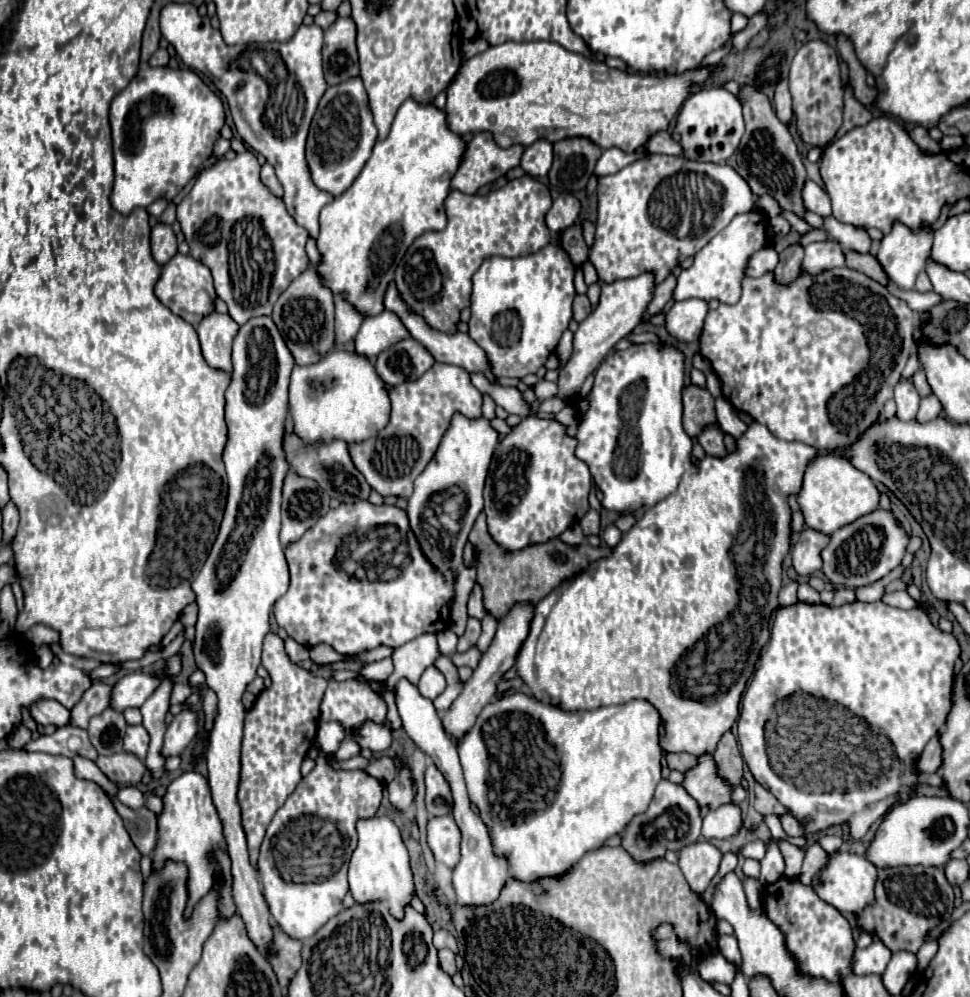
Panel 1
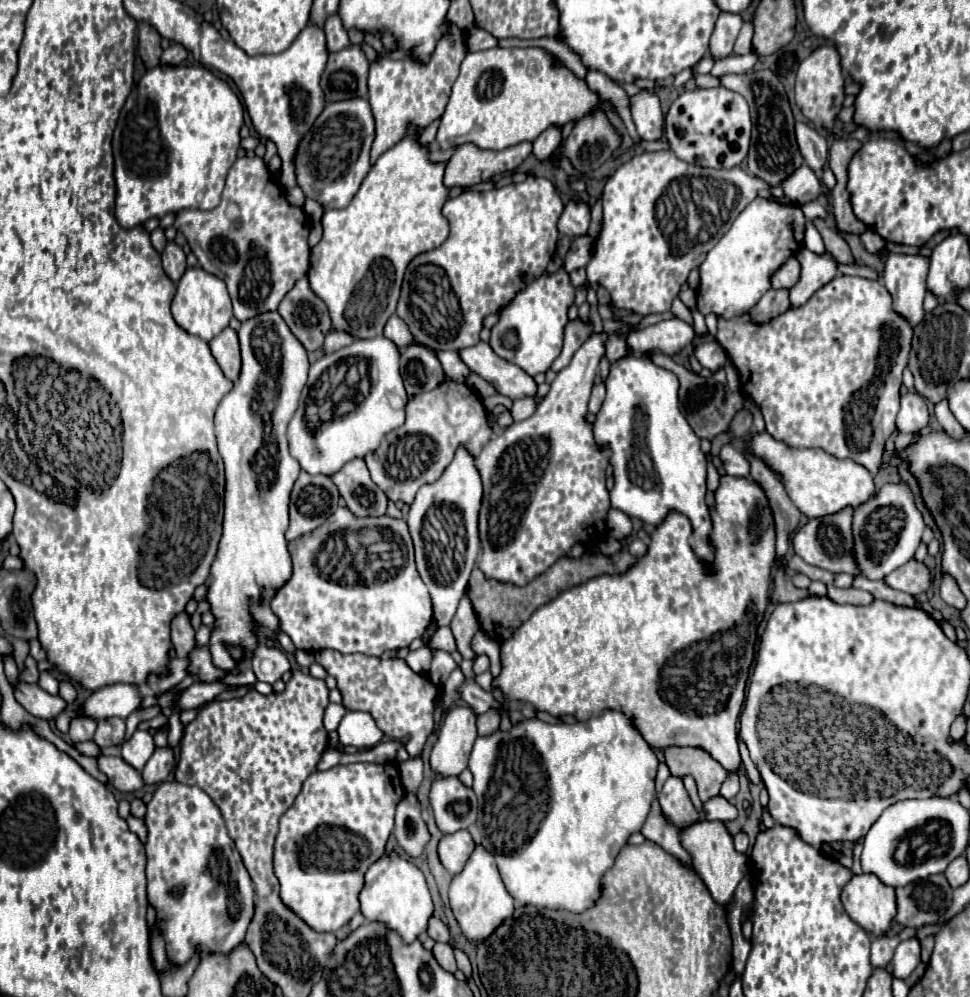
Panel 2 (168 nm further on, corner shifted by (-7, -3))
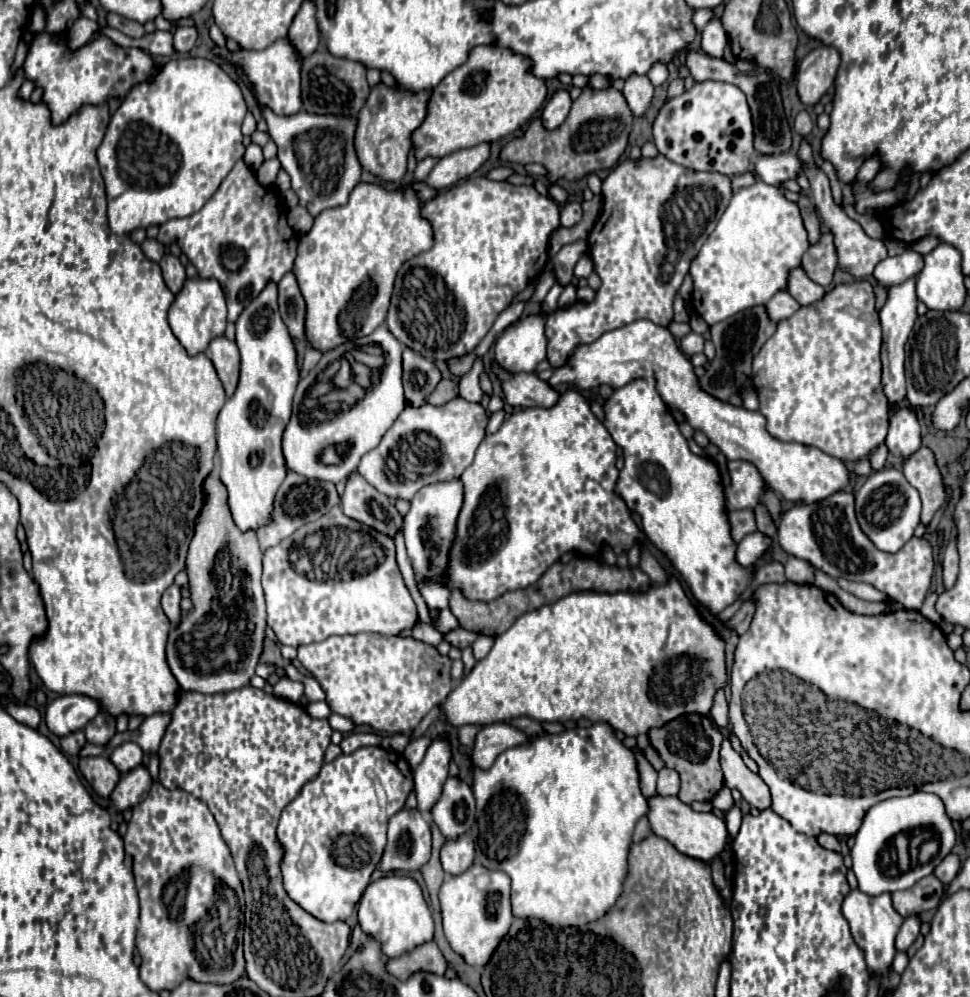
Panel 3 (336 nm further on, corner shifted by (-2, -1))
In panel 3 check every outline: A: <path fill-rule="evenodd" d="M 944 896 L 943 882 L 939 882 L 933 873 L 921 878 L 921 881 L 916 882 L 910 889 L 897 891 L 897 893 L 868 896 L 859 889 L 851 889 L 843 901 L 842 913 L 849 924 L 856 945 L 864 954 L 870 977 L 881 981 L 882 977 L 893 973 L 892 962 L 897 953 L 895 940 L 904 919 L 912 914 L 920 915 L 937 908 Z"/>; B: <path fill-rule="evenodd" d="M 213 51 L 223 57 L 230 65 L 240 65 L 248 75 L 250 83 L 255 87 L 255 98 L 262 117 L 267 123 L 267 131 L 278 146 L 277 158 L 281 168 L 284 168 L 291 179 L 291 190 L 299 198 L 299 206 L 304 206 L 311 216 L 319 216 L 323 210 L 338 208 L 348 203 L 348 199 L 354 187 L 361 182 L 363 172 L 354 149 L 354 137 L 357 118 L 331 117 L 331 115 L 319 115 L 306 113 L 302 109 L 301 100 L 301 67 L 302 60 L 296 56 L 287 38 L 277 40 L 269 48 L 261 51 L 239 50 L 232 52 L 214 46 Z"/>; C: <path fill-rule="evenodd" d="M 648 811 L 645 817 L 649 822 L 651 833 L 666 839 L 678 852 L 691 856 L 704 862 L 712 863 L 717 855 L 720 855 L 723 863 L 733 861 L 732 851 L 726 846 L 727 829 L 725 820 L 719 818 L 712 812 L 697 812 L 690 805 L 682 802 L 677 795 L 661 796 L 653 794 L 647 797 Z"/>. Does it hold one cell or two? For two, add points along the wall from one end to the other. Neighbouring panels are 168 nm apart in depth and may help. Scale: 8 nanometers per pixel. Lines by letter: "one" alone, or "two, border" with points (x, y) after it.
A: two, border (891, 893), (890, 898), (893, 907), (904, 918)
B: two, border (258, 103), (267, 105), (279, 115), (293, 114), (301, 109)
C: one

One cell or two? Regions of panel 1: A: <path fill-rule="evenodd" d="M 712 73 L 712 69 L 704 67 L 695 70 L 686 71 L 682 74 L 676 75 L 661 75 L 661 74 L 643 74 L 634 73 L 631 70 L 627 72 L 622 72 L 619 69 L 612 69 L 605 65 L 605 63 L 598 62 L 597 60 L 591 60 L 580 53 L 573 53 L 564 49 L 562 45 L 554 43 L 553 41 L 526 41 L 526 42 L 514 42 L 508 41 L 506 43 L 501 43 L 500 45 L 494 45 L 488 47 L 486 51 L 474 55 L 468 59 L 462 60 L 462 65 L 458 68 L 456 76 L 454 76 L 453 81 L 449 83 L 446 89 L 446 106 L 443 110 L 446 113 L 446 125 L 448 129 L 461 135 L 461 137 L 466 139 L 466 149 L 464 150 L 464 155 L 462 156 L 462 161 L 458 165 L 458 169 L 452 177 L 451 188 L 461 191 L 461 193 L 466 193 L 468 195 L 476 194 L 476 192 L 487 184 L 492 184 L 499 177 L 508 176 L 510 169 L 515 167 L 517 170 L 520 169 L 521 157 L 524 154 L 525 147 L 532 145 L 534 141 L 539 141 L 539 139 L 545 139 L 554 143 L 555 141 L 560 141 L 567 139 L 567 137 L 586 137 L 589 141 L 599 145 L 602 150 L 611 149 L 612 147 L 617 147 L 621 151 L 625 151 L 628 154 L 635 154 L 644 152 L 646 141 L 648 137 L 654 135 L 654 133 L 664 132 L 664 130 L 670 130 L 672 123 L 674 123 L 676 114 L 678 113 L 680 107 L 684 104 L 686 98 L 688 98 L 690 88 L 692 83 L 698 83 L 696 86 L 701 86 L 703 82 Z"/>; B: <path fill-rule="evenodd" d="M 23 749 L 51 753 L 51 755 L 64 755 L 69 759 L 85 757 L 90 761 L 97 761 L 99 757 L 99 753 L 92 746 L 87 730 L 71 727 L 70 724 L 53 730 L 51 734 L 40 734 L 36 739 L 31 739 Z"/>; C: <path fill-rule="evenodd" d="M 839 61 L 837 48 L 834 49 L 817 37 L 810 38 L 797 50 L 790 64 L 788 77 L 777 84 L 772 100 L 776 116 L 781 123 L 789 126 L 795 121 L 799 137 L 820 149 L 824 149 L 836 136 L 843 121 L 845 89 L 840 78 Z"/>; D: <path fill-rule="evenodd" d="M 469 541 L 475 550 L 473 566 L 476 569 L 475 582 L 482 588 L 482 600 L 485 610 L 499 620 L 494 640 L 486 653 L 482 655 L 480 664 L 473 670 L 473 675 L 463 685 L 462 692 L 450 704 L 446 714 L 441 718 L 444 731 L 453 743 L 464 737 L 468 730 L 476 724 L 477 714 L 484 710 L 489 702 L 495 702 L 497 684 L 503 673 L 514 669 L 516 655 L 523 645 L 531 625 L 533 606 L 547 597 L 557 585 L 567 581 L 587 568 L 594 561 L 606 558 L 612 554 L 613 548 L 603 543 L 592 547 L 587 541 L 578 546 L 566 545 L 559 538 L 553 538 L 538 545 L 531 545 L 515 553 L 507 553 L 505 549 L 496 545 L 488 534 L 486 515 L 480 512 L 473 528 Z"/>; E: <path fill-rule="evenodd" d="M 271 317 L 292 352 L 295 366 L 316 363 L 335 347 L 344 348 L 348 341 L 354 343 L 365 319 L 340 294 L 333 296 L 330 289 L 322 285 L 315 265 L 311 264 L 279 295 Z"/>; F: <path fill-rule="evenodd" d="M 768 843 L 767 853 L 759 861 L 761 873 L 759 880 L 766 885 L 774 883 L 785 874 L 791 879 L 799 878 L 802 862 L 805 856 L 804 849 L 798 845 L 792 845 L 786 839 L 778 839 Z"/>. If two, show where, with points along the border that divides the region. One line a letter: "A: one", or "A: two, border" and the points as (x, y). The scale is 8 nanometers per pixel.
A: two, border (467, 137), (476, 132), (486, 131), (502, 147), (518, 143), (524, 148)
B: one
C: two, border (786, 78), (791, 99), (794, 120)
D: two, border (533, 605), (528, 602), (518, 602), (503, 617), (498, 619)
E: two, border (334, 296), (333, 333), (336, 346)
F: two, border (777, 843), (784, 863), (784, 873)

